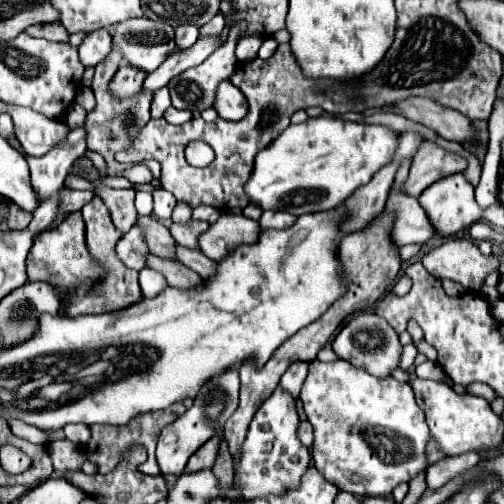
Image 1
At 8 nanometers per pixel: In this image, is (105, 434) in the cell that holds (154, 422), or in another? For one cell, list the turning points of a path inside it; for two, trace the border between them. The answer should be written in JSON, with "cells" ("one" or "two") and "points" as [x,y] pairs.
{"cells":"one","points":[[139,440],[106,437]]}

